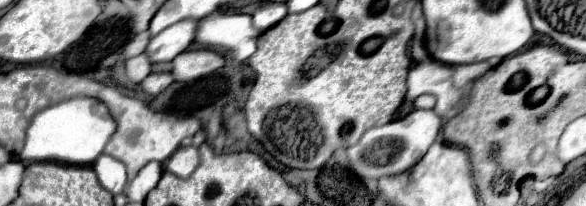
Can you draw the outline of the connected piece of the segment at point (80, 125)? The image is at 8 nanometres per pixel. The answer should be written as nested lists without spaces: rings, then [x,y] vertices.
[[[72,97],[70,101],[54,103],[32,117],[32,123],[26,131],[48,133],[48,147],[52,147],[52,159],[70,165],[92,165],[96,157],[104,151],[106,143],[114,135],[116,121],[112,113],[102,105],[102,101],[92,97]]]

